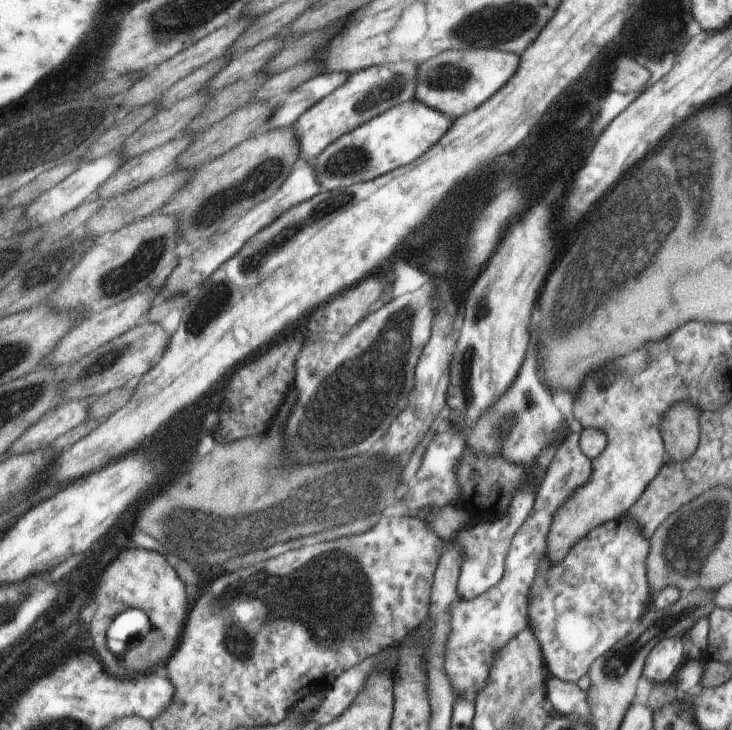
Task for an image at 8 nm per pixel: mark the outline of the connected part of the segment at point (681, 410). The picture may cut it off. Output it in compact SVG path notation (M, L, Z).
M687 399L669 405L658 422L666 460L681 464L693 454L700 435L699 416L700 408Z

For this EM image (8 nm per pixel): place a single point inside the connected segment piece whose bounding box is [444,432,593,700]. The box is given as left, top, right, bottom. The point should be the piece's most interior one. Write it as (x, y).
(478, 627)

